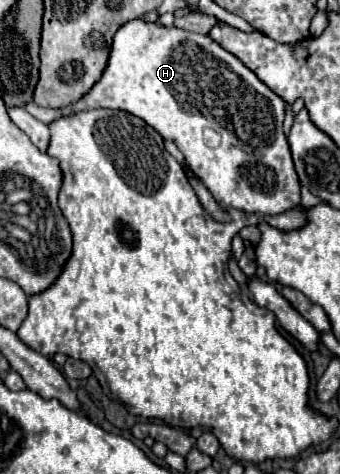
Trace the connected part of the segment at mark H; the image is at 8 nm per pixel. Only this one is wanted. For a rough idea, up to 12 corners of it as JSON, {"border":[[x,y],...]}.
{"border":[[125,23],[77,111],[175,141],[227,209],[301,203],[285,101],[209,35]]}

